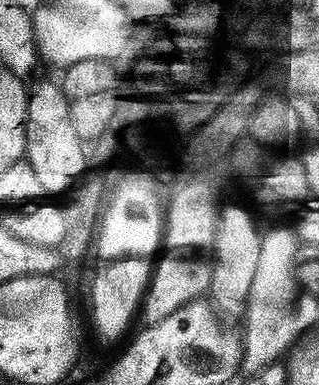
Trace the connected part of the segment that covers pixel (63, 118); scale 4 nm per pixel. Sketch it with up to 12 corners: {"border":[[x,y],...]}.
{"border":[[30,89],[24,161],[46,194],[86,173],[65,91]]}

